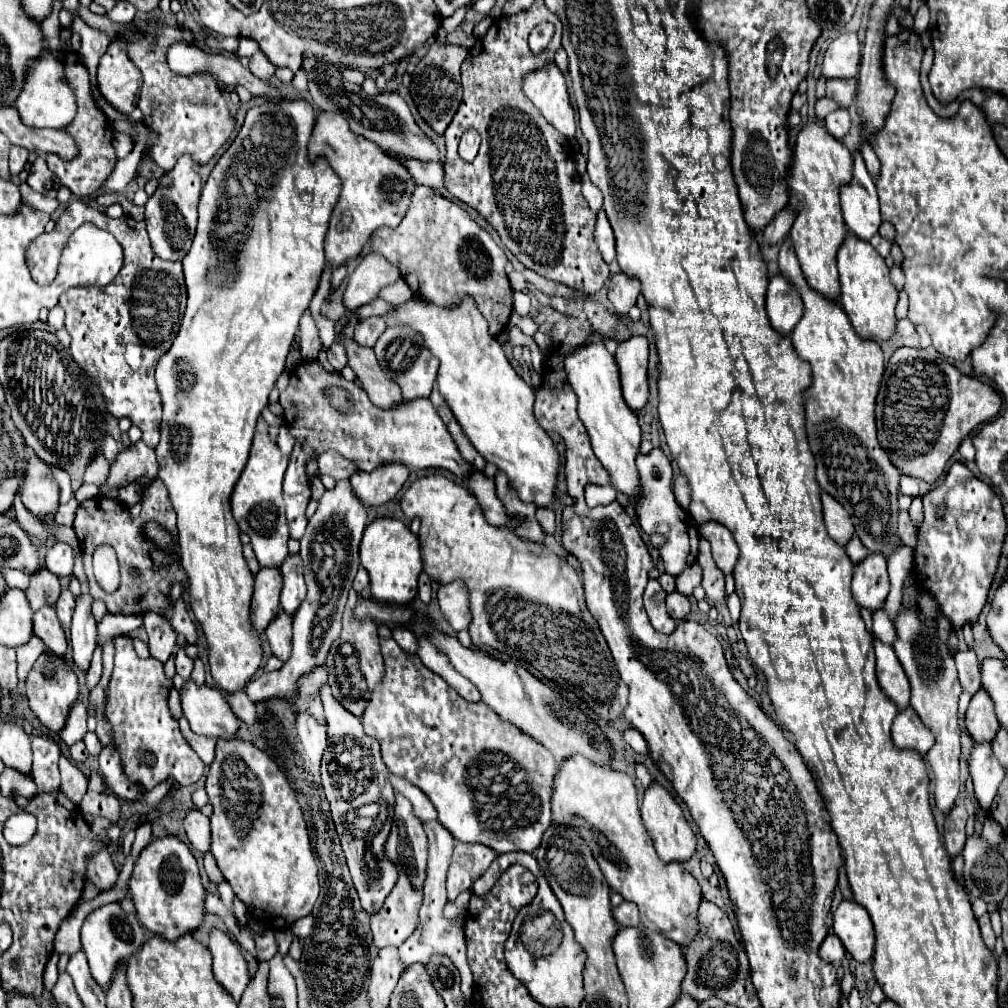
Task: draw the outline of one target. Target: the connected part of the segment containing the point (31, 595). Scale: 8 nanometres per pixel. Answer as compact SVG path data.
M43 567L31 575L31 583L25 589L25 595L27 595L29 607L37 611L43 605L53 605L59 597L59 591L61 591L59 579L53 573L49 573L49 569Z

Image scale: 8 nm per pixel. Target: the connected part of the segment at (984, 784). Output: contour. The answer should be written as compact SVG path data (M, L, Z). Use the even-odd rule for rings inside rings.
M975 745L971 761L969 761L969 771L975 783L975 795L985 811L989 811L989 805L993 805L993 799L997 795L997 789L1005 777L1005 769L997 763L993 757L991 745Z

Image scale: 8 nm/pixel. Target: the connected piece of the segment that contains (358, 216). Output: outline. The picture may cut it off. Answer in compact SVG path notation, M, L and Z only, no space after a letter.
M321 113L317 117L317 125L313 129L313 137L309 143L309 155L317 157L317 155L325 155L329 165L333 167L333 171L339 175L339 179L343 181L343 191L341 197L333 209L331 215L331 223L329 223L329 231L325 237L325 257L327 263L331 263L333 267L357 257L365 243L369 241L371 233L379 227L397 227L401 223L401 219L405 217L407 209L409 209L409 201L415 189L415 181L409 173L409 169L405 169L405 165L401 165L401 161L397 161L395 157L389 157L381 147L377 147L371 141L365 141L365 137L357 137L351 129L349 123L337 115L337 113Z

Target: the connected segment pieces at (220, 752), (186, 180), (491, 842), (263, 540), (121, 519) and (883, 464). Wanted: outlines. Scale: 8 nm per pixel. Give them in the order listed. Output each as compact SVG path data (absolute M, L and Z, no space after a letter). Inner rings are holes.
M237 737L233 741L217 741L215 761L207 775L207 795L213 805L211 853L235 895L247 905L249 915L271 929L289 929L299 917L309 915L319 897L317 861L295 791L275 761L249 741Z
M181 157L177 165L159 179L157 191L145 205L145 225L155 253L165 261L181 261L189 251L197 227L197 203L201 193L201 177L191 157Z
M381 639L381 653L385 659L385 681L373 691L369 705L363 713L363 727L365 733L375 737L381 743L381 753L383 753L383 763L387 765L389 773L407 779L415 787L419 787L435 805L439 811L439 821L441 825L451 831L451 835L457 841L463 843L483 843L497 853L509 853L509 851L525 851L533 853L541 845L541 837L545 829L551 825L551 783L553 783L553 773L557 771L557 763L553 755L539 743L533 741L533 737L525 737L521 729L509 725L507 721L501 721L497 713L493 713L485 703L469 703L461 699L461 695L451 689L437 673L427 669L417 655L405 653L395 639ZM503 753L517 771L525 773L525 781L515 785L511 783L509 787L505 781L495 779L491 773L485 773L485 767L493 767L489 763L489 755ZM479 765L479 783L503 783L503 789L489 789L485 791L485 799L491 799L491 813L489 807L477 809L477 797L475 797L475 787L469 779L469 769Z
M259 419L249 461L233 489L231 509L233 509L233 517L239 529L251 537L251 545L261 567L277 567L289 553L287 551L289 527L287 527L283 499L281 499L281 483L283 483L285 469L287 469L287 461L289 459L281 455L277 443L271 441L267 423Z
M155 479L153 481L153 489L149 493L149 497L143 503L143 511L139 517L131 517L131 511L127 505L109 499L109 497L95 497L89 501L83 501L77 509L77 517L75 517L75 533L79 539L79 545L83 549L83 559L85 559L85 573L89 577L89 587L95 585L95 591L103 593L103 597L107 601L103 601L107 605L109 613L123 613L123 615L145 615L145 611L157 611L161 617L165 617L169 621L169 625L181 633L189 645L195 645L199 639L197 633L197 625L195 621L189 617L187 613L187 605L185 605L185 593L189 591L189 577L185 577L185 571L181 569L181 557L179 557L179 541L177 541L177 515L173 513L173 507L169 505L167 499L167 491L165 485ZM145 521L157 521L161 527L167 529L167 533L173 537L173 549L171 551L163 551L155 545L155 541L151 541L147 537L145 529ZM99 545L111 545L117 551L117 559L119 559L119 567L121 567L121 583L117 587L117 591L113 593L105 593L95 577L93 577L93 567L91 567L91 557L93 551ZM137 567L143 573L143 579L139 585L131 583L129 577L129 569ZM181 583L183 593L177 601L171 599L171 587Z
M781 245L779 251L779 273L787 277L787 281L799 291L803 299L803 319L791 331L791 341L797 355L811 365L813 383L803 391L805 397L805 429L809 447L817 459L817 481L823 491L835 497L851 515L855 525L855 535L863 541L863 545L873 553L883 553L885 557L901 543L897 537L897 495L899 495L899 471L889 461L887 453L881 449L875 433L875 397L879 393L879 383L883 377L883 351L881 345L873 339L861 339L845 311L825 295L811 289L805 281L799 261L795 257L793 245Z

